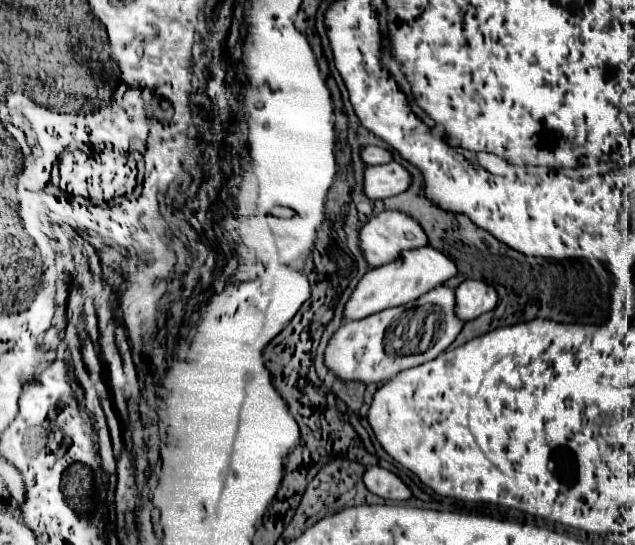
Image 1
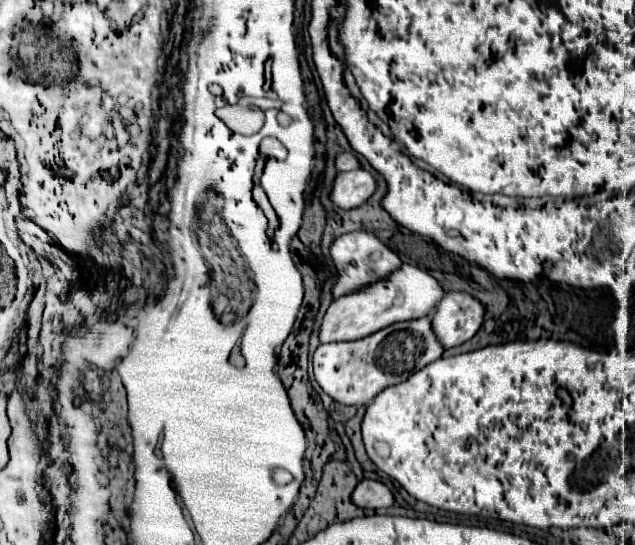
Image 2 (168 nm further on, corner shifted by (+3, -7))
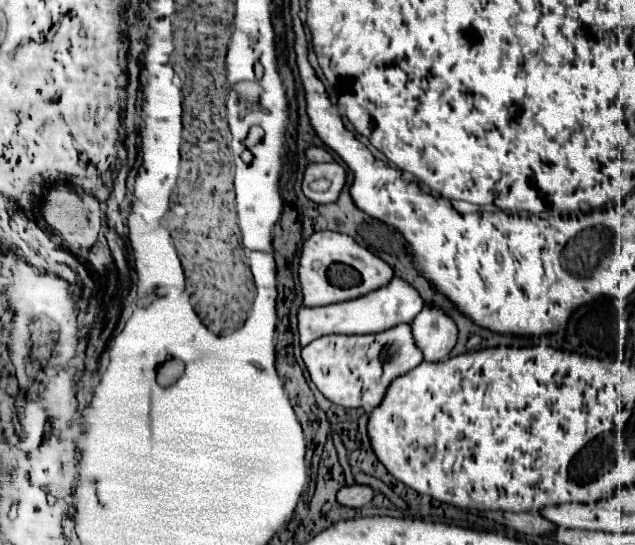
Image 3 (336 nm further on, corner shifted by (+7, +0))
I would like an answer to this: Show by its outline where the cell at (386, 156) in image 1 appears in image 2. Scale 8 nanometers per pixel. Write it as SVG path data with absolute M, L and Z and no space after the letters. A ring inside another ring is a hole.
M340 153L336 157L336 167L338 171L354 171L354 169L360 169L362 165L356 161L354 153Z

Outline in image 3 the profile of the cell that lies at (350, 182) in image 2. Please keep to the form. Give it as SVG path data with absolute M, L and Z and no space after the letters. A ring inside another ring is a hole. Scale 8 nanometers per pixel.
M336 162L308 164L304 170L302 192L308 200L326 204L338 198L344 186L344 168Z

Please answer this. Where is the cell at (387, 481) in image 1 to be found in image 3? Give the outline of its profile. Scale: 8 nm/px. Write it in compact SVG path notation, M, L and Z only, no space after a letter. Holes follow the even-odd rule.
M354 484L354 486L340 488L340 492L336 494L336 500L338 500L338 504L348 506L348 508L362 508L372 500L372 496L374 496L374 492L370 486Z

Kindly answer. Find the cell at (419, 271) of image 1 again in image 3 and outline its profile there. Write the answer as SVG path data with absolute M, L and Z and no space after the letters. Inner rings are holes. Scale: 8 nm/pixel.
M392 278L380 290L374 290L366 296L356 300L338 302L320 308L300 308L298 310L298 332L300 332L300 346L310 344L312 340L326 336L326 334L374 334L394 328L398 324L410 324L416 314L422 310L422 298L418 292L404 280Z

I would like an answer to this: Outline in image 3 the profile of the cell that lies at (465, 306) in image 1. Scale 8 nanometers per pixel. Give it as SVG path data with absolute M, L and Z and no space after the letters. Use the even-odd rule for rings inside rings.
M426 306L412 320L414 344L422 350L426 362L440 362L448 358L456 344L456 324L442 310Z

